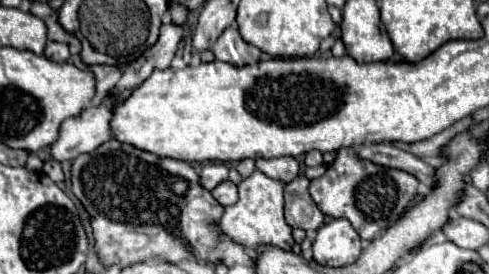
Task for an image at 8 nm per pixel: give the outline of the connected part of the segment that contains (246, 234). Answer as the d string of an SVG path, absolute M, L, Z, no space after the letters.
M253 171L247 179L243 179L237 185L239 191L239 201L235 205L225 207L221 219L219 219L219 229L237 245L245 249L257 249L261 245L275 245L279 249L289 251L293 247L293 237L291 237L291 227L285 223L283 217L283 189L285 183L277 183L275 179L269 179L261 171Z

